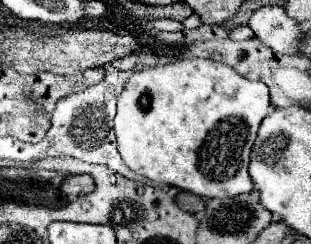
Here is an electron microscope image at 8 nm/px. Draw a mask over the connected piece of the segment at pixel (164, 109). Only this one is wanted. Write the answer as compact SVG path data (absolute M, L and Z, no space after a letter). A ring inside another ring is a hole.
M194 58L144 68L130 76L118 98L118 112L114 118L118 152L126 166L158 184L176 186L202 198L232 198L246 194L254 188L248 174L250 148L270 108L270 94L264 82L248 80L236 74L236 70L212 60Z

